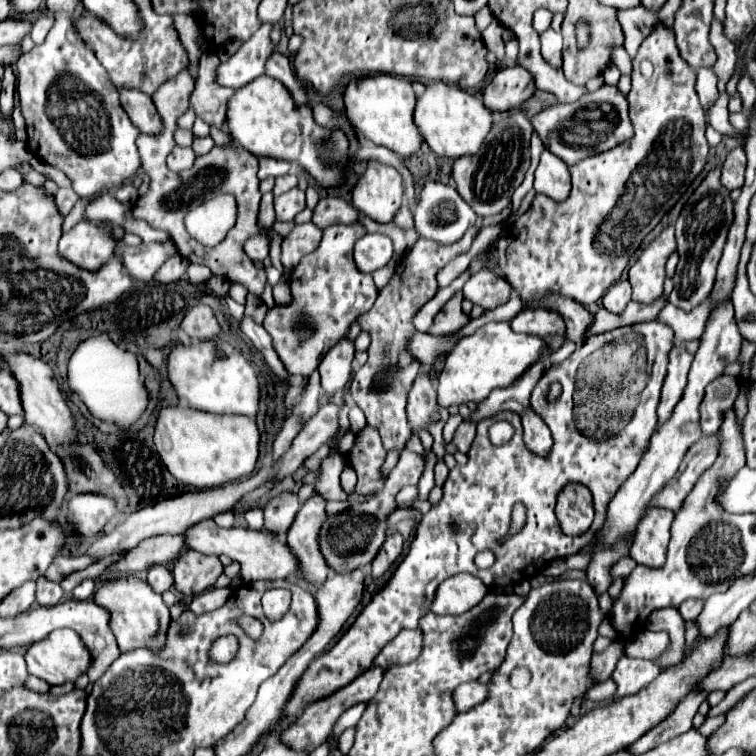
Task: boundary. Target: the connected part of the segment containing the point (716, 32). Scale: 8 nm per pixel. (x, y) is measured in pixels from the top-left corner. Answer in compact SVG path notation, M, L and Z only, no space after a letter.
M715 17L712 19L709 40L717 54L717 62L713 68L718 76L718 92L722 94L726 89L727 82L736 70L735 68L738 60L736 49L734 44L724 36L723 23Z

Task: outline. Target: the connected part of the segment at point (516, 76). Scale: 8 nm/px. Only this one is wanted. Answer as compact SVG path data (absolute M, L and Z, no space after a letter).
M506 66L496 72L484 90L484 104L492 112L514 110L536 92L532 74L522 66Z

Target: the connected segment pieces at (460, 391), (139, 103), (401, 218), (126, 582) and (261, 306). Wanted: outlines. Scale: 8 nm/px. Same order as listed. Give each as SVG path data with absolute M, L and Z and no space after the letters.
M490 322L462 338L450 356L446 356L446 364L438 376L438 404L448 408L450 404L482 402L494 388L510 386L514 378L538 362L538 358L542 358L542 338L516 334L510 330L508 322Z
M118 90L120 92L120 102L126 114L130 116L132 124L140 128L142 134L156 136L162 132L162 118L158 110L154 108L154 102L150 96L136 92L136 90Z
M402 206L402 210L398 210L398 214L394 216L394 224L402 230L408 230L408 228L414 228L414 220L412 220L412 214L408 210L408 206Z
M118 578L118 582L106 582L94 594L94 600L112 612L110 628L112 628L122 652L136 650L136 648L158 648L160 646L162 640L156 640L156 638L166 632L166 626L170 624L170 610L166 608L162 596L156 594L148 586L146 580L142 580L142 578Z
M248 294L244 306L246 306L246 314L250 314L256 322L262 324L262 318L264 318L264 314L268 310L268 306L264 304L264 300L260 296L256 296L256 294Z

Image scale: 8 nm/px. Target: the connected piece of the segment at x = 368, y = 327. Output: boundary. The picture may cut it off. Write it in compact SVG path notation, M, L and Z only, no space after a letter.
M466 232L462 240L450 246L444 246L420 236L418 242L402 256L400 264L394 270L394 276L380 290L374 306L366 314L358 316L360 328L370 334L372 342L366 350L368 352L366 364L354 374L350 382L350 392L356 404L360 406L360 410L364 412L368 424L378 430L386 450L392 450L392 448L402 450L406 444L406 438L410 438L412 434L406 420L406 398L420 370L420 362L406 350L406 342L416 332L412 318L438 292L438 284L436 284L438 270L444 268L454 256L466 252L474 236L476 232Z

